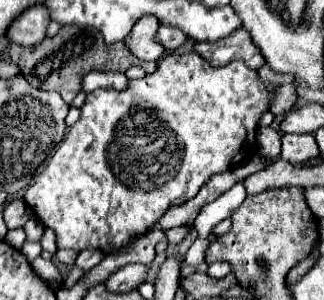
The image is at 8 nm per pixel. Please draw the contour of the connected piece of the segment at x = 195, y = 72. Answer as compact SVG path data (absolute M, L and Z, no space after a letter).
M190 52L190 54L168 54L162 60L158 60L158 68L148 74L146 78L140 80L130 80L128 88L124 92L114 92L114 90L94 90L86 96L84 106L80 108L80 120L66 132L66 138L60 142L52 156L52 160L48 162L48 166L40 172L40 176L28 186L24 200L28 202L30 208L34 208L34 214L38 216L38 220L52 228L56 232L56 244L58 248L70 248L76 252L82 252L86 248L92 250L100 250L104 256L108 254L116 254L124 248L128 248L136 238L144 236L146 232L150 232L154 228L154 224L172 208L172 206L180 206L188 200L192 200L198 190L210 180L210 176L218 174L218 172L226 172L228 168L236 166L238 162L246 160L248 156L256 152L256 122L260 118L262 112L268 110L270 98L272 98L272 90L274 86L262 84L258 80L256 70L248 68L244 62L234 60L226 66L210 66L200 54Z

